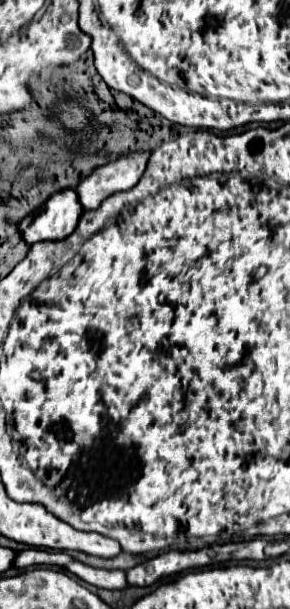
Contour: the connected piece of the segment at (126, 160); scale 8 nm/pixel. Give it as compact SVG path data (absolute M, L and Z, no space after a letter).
M150 150L120 154L120 156L116 156L116 160L94 168L92 174L88 174L76 186L78 198L82 200L82 208L84 210L98 208L98 204L104 198L112 196L114 192L134 188L140 182L142 174L148 166L150 154L152 154Z

